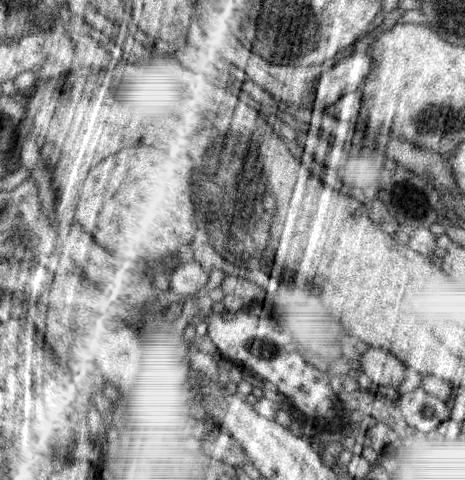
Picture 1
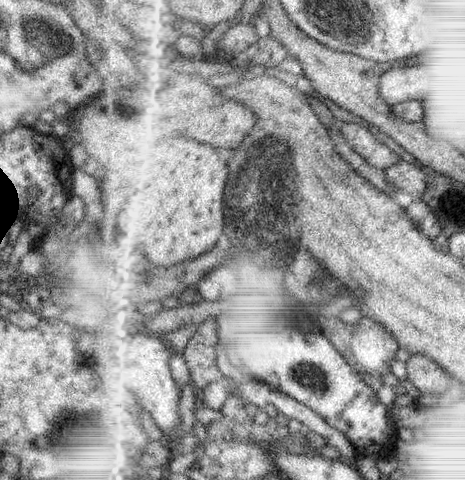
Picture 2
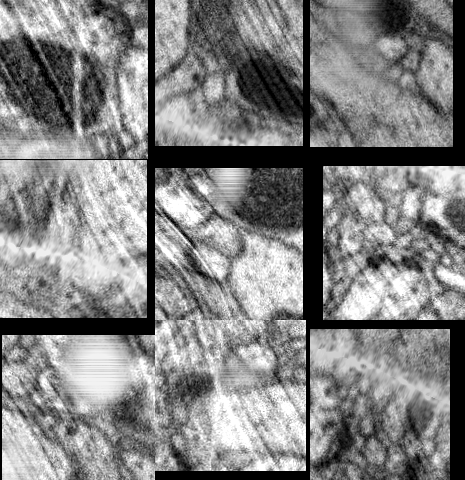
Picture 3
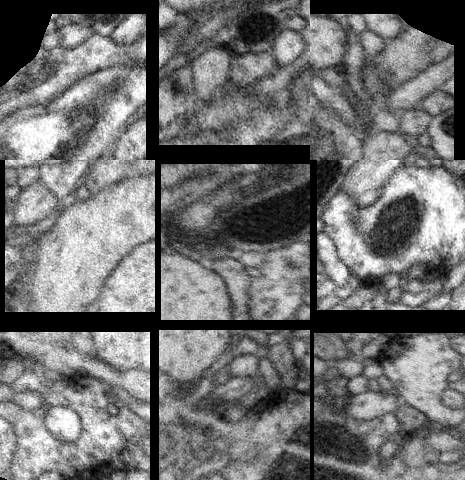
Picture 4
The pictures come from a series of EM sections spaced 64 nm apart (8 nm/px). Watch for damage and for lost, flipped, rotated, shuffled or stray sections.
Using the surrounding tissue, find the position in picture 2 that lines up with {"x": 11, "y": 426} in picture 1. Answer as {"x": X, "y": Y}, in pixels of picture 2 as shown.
{"x": 30, "y": 432}

